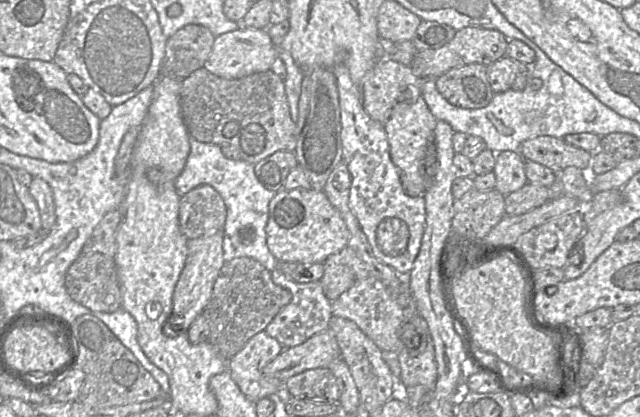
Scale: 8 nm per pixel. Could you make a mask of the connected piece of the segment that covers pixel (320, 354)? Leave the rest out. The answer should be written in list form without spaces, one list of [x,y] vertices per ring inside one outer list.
[[[329,330],[317,333],[302,344],[284,348],[263,370],[267,377],[286,381],[305,370],[329,367],[341,357],[335,335]]]

